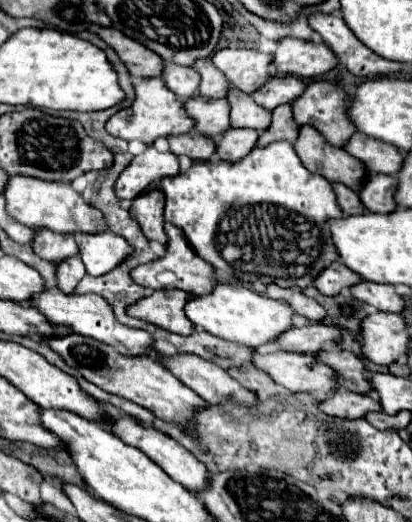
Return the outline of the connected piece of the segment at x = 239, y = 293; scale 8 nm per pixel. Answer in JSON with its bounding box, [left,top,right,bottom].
[186,284,296,348]

